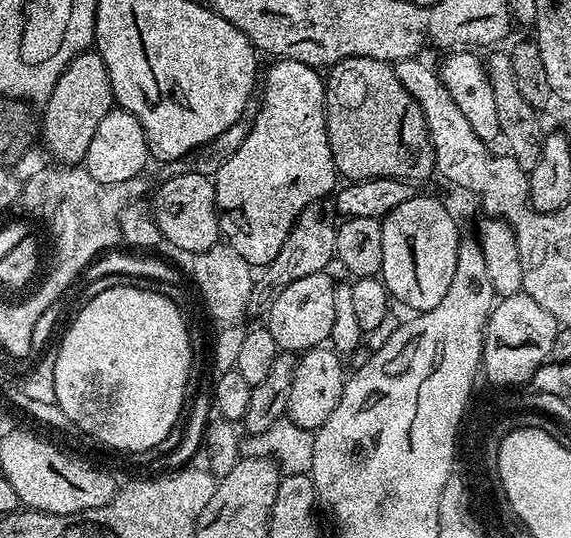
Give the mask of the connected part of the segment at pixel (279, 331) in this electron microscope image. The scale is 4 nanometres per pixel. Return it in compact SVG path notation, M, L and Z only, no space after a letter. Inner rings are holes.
M326 270L313 273L311 276L298 278L291 285L286 285L277 299L265 311L265 326L269 333L273 333L273 341L277 341L280 352L302 353L311 351L314 347L322 347L330 340L333 329L333 293L335 292L336 280L330 279Z

